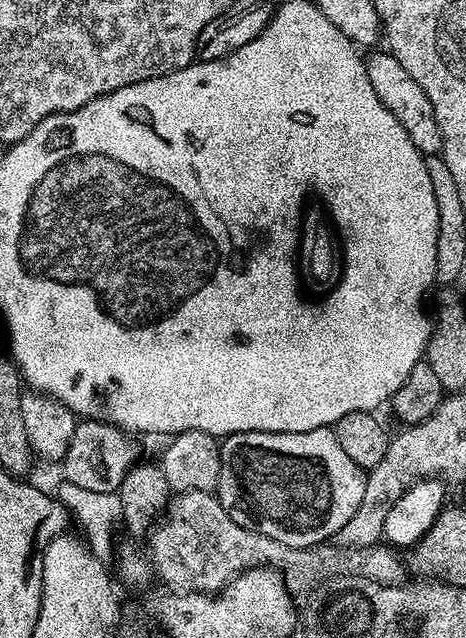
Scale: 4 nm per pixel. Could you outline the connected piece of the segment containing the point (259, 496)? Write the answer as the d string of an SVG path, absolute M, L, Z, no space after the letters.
M331 427L315 428L305 432L235 432L220 440L220 473L214 495L219 498L220 505L224 507L226 514L230 514L234 522L238 522L238 526L246 530L254 530L258 534L266 534L266 538L274 538L274 542L282 542L282 546L312 550L331 541L336 532L342 530L342 526L346 526L350 518L354 518L358 506L362 506L362 494L366 494L367 481L365 469L360 468L358 462L354 462L354 458L346 454L346 450L342 450L335 431Z

